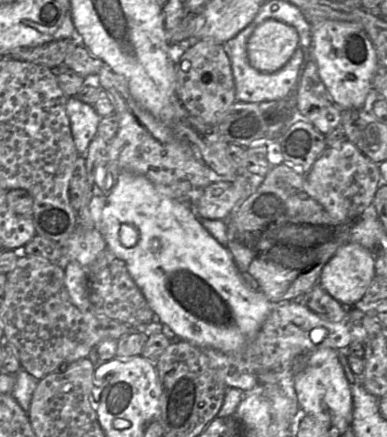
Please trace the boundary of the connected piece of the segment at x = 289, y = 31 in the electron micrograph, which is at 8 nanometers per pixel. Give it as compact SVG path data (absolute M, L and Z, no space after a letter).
M268 19L258 25L248 39L250 64L263 72L275 72L291 58L299 44L299 34L292 25Z

